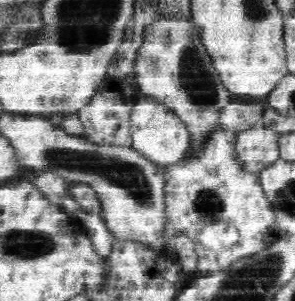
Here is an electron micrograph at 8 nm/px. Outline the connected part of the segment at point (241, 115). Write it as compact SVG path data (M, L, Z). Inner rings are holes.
M232 98L232 100L222 109L219 114L218 126L236 129L238 132L253 127L263 125L264 110L268 109L268 104L261 99L258 102L238 102L242 98Z

